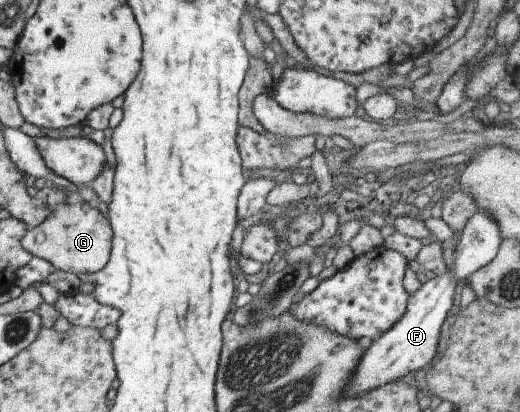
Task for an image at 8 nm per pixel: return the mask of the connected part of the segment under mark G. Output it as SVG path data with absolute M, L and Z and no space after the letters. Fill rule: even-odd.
M76 198L49 212L49 218L45 218L45 222L41 222L39 226L27 229L25 236L21 238L21 246L31 257L45 260L55 270L77 276L79 273L99 272L107 265L111 236L108 219L97 208L91 208L89 204Z

